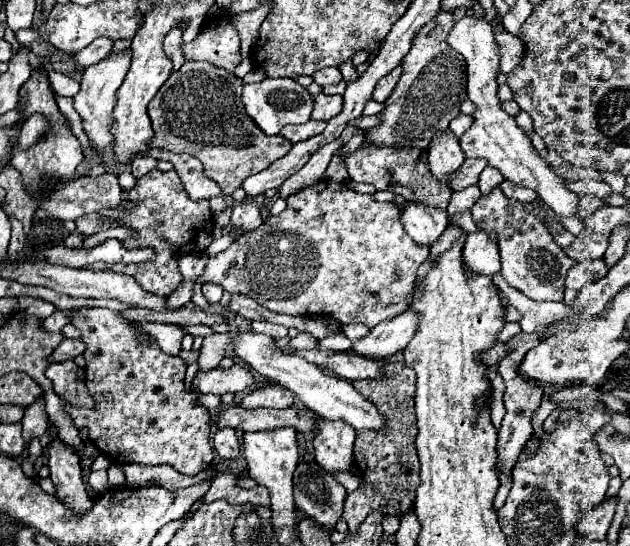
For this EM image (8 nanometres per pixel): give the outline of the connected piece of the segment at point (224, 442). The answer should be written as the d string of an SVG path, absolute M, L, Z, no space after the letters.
M236 429L216 431L214 449L222 459L236 459L240 455L240 439L238 439Z

